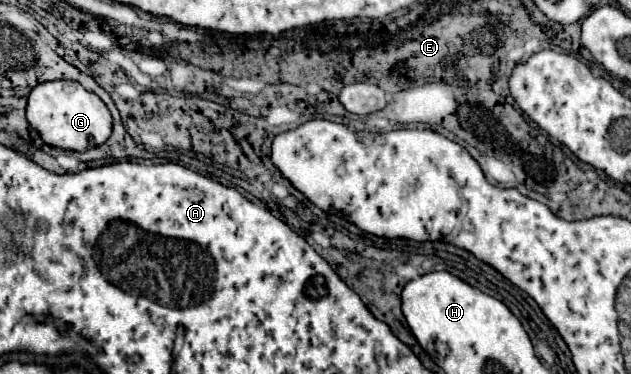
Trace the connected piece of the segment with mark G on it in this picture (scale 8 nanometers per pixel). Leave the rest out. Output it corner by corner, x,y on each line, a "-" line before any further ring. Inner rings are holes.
70,80
38,84
28,96
26,118
48,146
62,150
84,152
88,148
104,144
112,134
112,116
106,104
94,92
88,92
82,84

